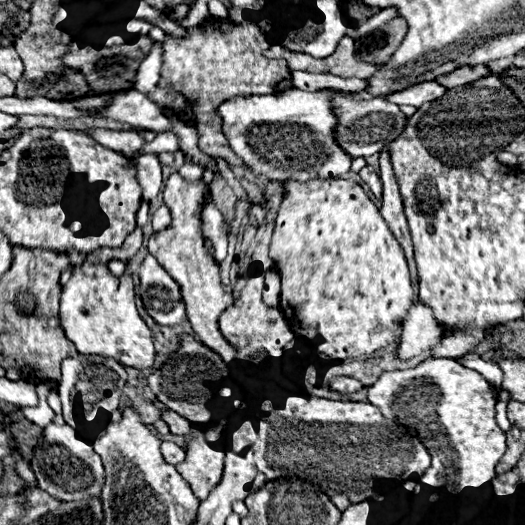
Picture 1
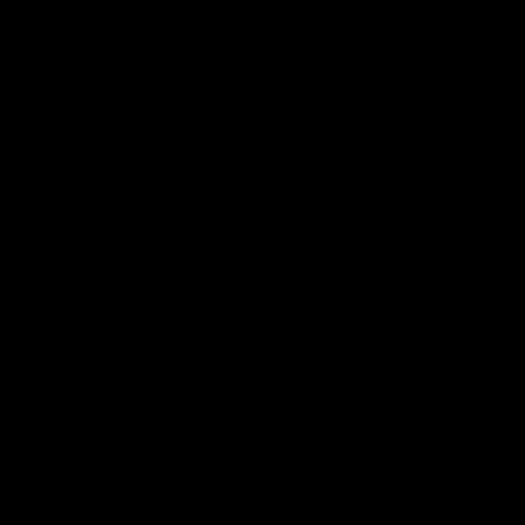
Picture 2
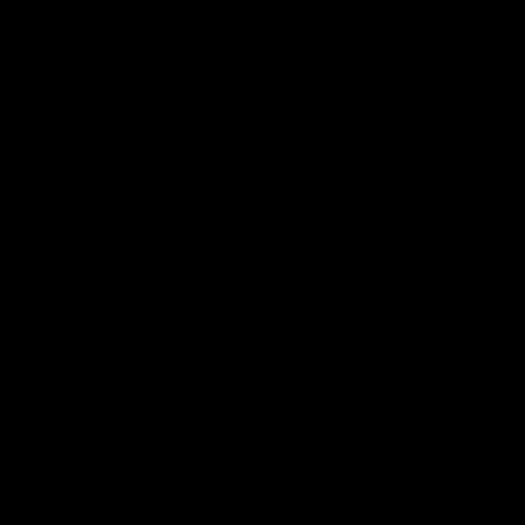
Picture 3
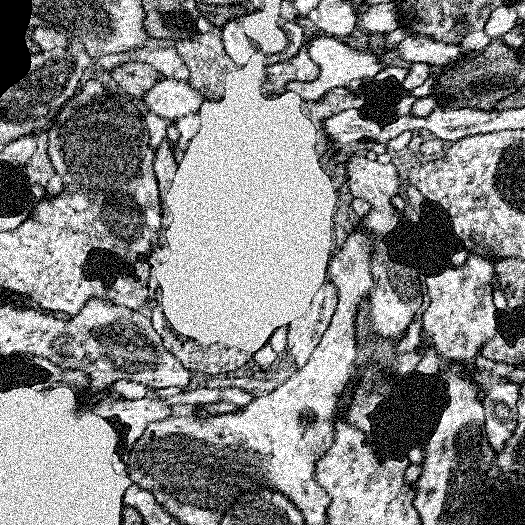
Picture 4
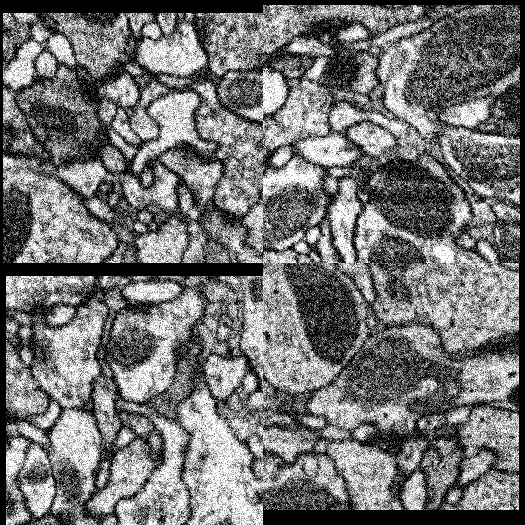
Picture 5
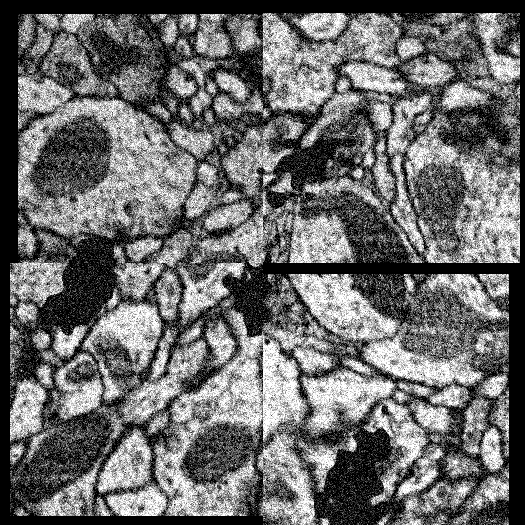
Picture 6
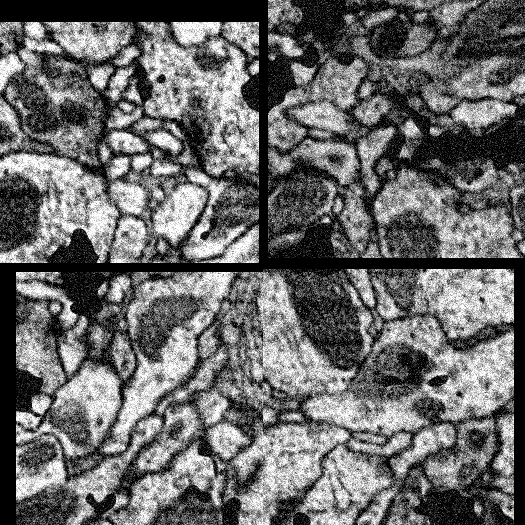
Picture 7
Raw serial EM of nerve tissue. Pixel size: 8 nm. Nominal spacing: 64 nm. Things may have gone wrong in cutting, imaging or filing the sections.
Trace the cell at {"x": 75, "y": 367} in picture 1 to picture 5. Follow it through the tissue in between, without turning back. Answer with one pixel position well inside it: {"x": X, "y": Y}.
{"x": 37, "y": 480}

